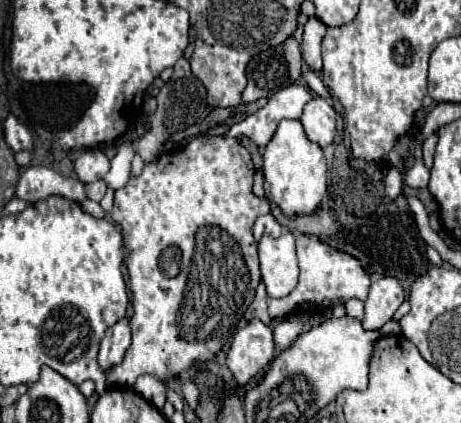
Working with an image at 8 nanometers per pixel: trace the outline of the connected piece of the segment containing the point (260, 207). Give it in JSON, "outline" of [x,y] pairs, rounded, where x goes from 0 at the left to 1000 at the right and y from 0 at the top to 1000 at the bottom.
{"outline":[[[432,319],[419,324],[414,338],[380,362],[380,366],[345,366],[341,381],[328,381],[310,395],[306,414],[284,418],[275,428],[275,437],[267,447],[249,452],[249,480],[245,480],[245,499],[241,513],[249,527],[262,532],[262,551],[267,551],[267,574],[271,574],[271,593],[275,593],[275,612],[271,612],[271,631],[280,641],[280,674],[289,688],[289,749],[280,759],[284,768],[284,820],[271,835],[271,849],[262,863],[249,863],[232,877],[232,910],[258,915],[258,920],[275,920],[289,915],[293,896],[302,887],[336,887],[341,896],[375,896],[384,887],[393,887],[397,877],[414,872],[427,858],[449,858],[466,844],[466,835],[479,830],[479,820],[492,811],[492,801],[510,787],[531,730],[544,721],[549,702],[553,702],[553,683],[566,664],[566,645],[562,645],[562,612],[557,612],[557,574],[549,570],[549,527],[562,508],[588,504],[584,489],[584,470],[579,466],[553,466],[544,442],[549,442],[549,381],[540,357],[505,324],[471,324],[471,319]]]}

